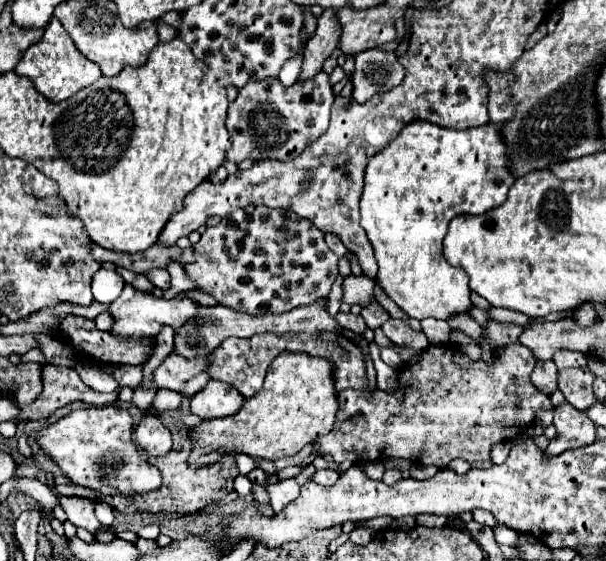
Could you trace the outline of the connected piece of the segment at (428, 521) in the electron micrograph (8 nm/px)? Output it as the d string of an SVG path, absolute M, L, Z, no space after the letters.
M417 515L417 525L423 527L445 527L447 519L445 517L437 517L437 515Z

